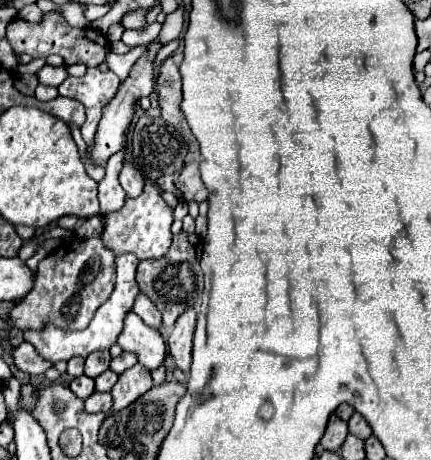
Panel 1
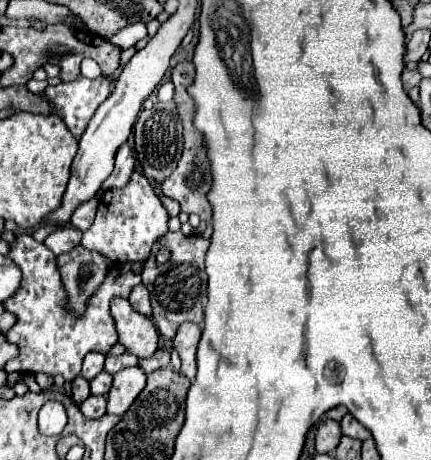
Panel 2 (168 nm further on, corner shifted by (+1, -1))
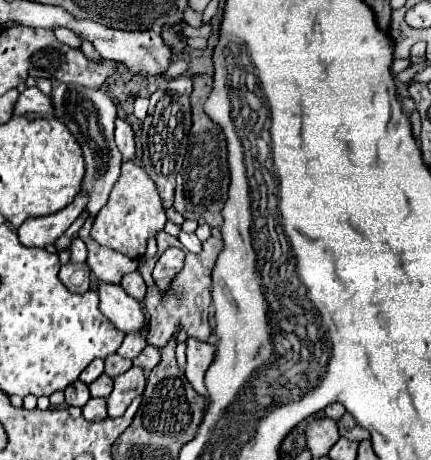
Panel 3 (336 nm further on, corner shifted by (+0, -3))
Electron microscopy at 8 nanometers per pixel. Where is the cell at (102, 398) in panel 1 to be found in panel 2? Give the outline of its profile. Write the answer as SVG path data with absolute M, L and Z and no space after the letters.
M91 395L91 397L87 397L87 399L79 405L79 409L81 409L81 413L83 413L87 419L99 419L99 417L105 415L105 405L107 405L107 399L105 399L105 397L95 397L95 395Z

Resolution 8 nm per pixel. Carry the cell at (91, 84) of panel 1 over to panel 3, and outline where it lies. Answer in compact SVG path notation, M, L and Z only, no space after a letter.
M28 87L26 91L20 93L18 103L14 107L14 115L24 115L24 113L36 113L42 117L52 117L54 115L54 103L50 95L44 95L38 87Z

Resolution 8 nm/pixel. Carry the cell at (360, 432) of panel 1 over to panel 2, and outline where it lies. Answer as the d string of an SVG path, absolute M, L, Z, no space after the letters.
M349 413L341 419L341 431L343 431L343 435L355 437L355 439L359 439L359 441L365 441L365 439L371 437L371 433L369 433L353 415L349 415Z

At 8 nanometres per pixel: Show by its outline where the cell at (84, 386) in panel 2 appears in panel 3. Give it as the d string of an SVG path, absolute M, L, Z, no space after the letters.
M74 381L70 387L64 389L66 393L66 405L78 405L84 407L84 403L90 399L90 391L88 385L82 381Z

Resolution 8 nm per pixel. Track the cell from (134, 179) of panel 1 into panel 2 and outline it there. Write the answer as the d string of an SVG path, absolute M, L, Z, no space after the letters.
M123 143L119 149L117 149L117 155L115 155L115 169L113 173L103 181L101 185L101 193L105 193L107 189L113 189L113 187L123 187L131 173L135 169L135 159L133 159L133 153L131 153L131 147L127 143Z

